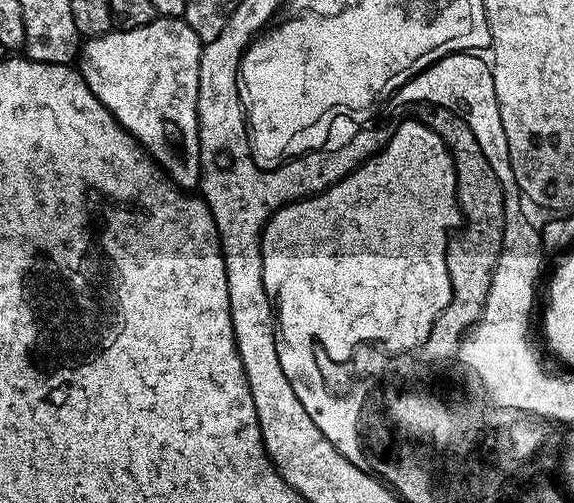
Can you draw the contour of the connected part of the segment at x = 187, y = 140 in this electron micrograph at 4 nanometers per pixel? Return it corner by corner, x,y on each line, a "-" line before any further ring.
159,16
153,22
145,26
137,26
133,30
112,30
104,36
92,36
79,49
77,67
83,81
93,90
93,94
113,114
113,118
128,132
143,151
163,169
168,180
183,190
195,190
199,188
199,111
197,110
197,98
199,97
199,75
201,74
201,54
204,43
193,34
193,30
187,25
187,21
174,16

